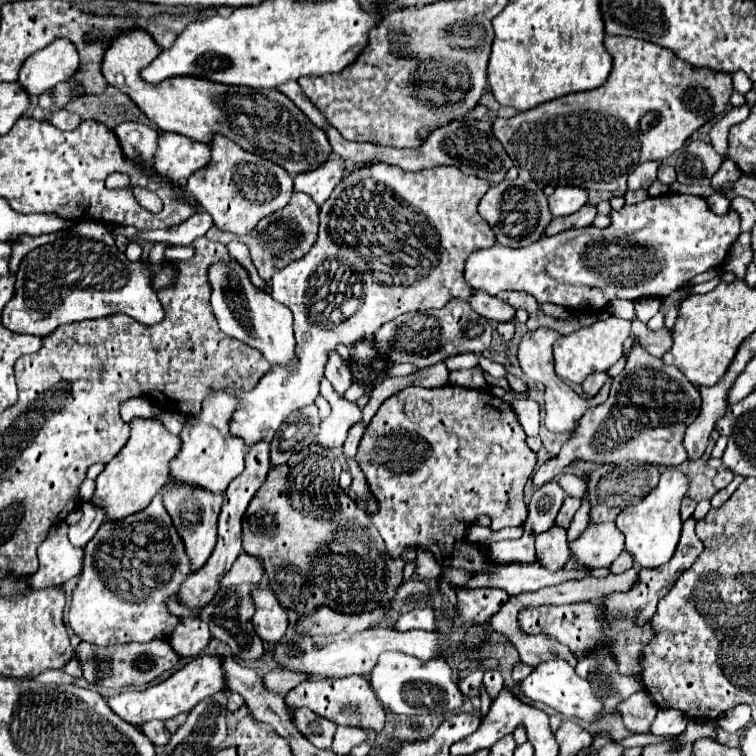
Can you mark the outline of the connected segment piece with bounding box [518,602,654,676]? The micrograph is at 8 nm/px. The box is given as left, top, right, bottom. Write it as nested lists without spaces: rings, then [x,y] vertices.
[[[574,602],[574,604],[564,604],[564,606],[524,608],[524,612],[518,618],[520,618],[520,626],[522,626],[524,632],[554,636],[558,642],[566,644],[576,654],[576,658],[580,658],[588,650],[594,650],[598,644],[608,642],[610,644],[610,652],[618,660],[620,672],[628,674],[628,676],[640,676],[642,674],[642,668],[640,668],[642,648],[654,636],[650,624],[638,626],[632,620],[612,620],[612,622],[606,622],[604,616],[600,614],[600,610],[596,608],[596,604],[592,604],[592,602]]]

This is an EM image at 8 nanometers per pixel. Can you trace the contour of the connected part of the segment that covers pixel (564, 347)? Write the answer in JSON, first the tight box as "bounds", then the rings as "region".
{"bounds":[554,316,630,384],"region":[[[614,316],[608,320],[598,320],[592,326],[586,326],[572,334],[562,336],[554,344],[554,364],[556,364],[558,376],[566,382],[582,384],[588,374],[608,370],[612,364],[616,364],[622,358],[624,354],[622,344],[628,336],[630,336],[630,322],[622,318],[614,318]]]}

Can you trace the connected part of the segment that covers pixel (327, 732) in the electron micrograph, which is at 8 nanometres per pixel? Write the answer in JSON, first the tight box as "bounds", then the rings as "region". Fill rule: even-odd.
{"bounds":[294,708,336,748],"region":[[[300,708],[294,710],[294,722],[298,726],[298,730],[316,746],[316,748],[330,748],[332,740],[334,740],[334,732],[336,732],[336,724],[314,714],[308,708]]]}

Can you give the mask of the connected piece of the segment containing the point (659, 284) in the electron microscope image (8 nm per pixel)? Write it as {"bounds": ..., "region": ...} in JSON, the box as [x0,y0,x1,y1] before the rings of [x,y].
{"bounds":[464,194,740,310],"region":[[[664,194],[658,198],[648,198],[640,204],[624,204],[620,210],[610,212],[612,224],[604,230],[596,226],[566,230],[556,236],[544,236],[532,246],[526,248],[506,248],[494,244],[472,252],[464,266],[464,278],[472,288],[486,290],[496,296],[504,290],[518,290],[532,294],[540,304],[552,302],[566,306],[568,310],[602,310],[610,300],[638,300],[642,296],[664,298],[676,292],[684,282],[696,274],[706,272],[708,268],[720,268],[726,262],[726,256],[740,236],[740,216],[730,208],[726,216],[716,216],[704,198],[688,194]]]}

